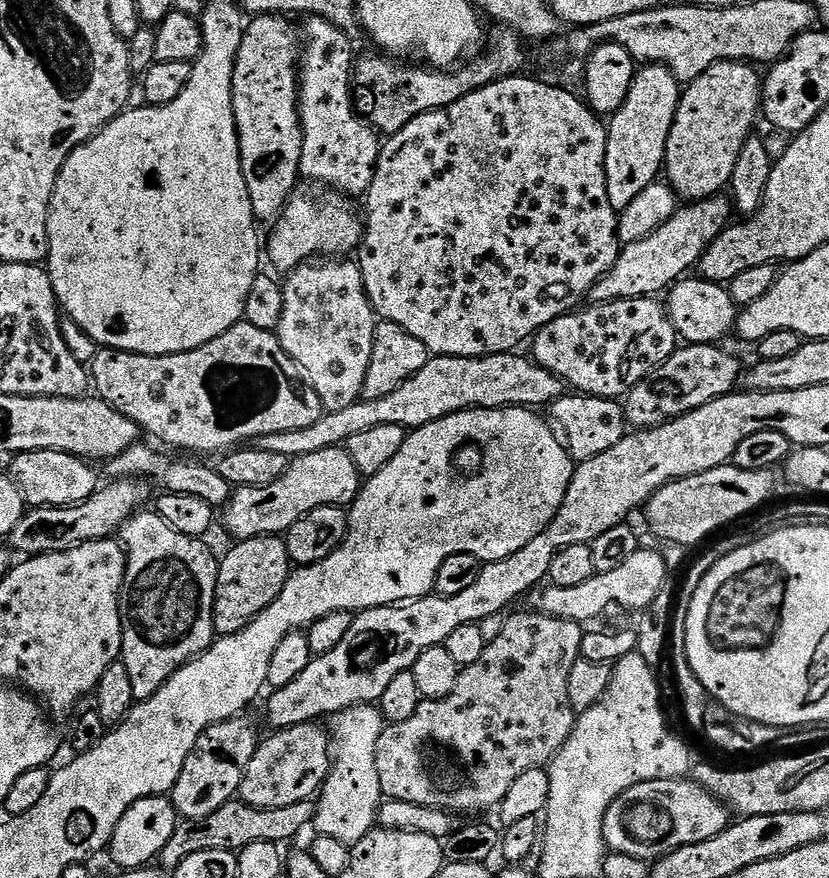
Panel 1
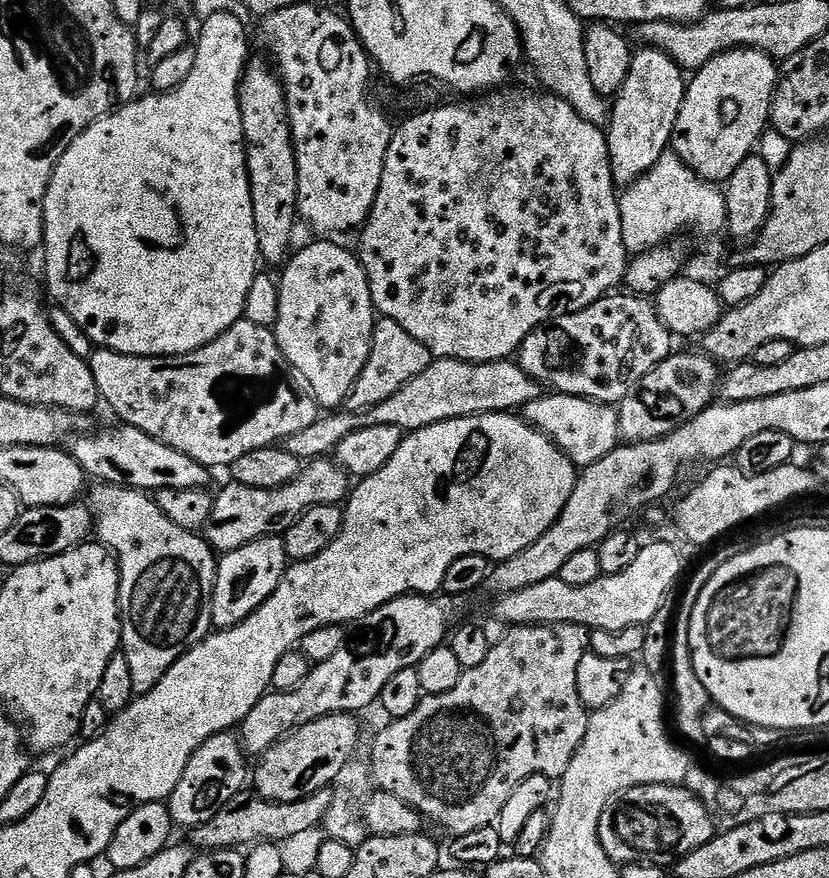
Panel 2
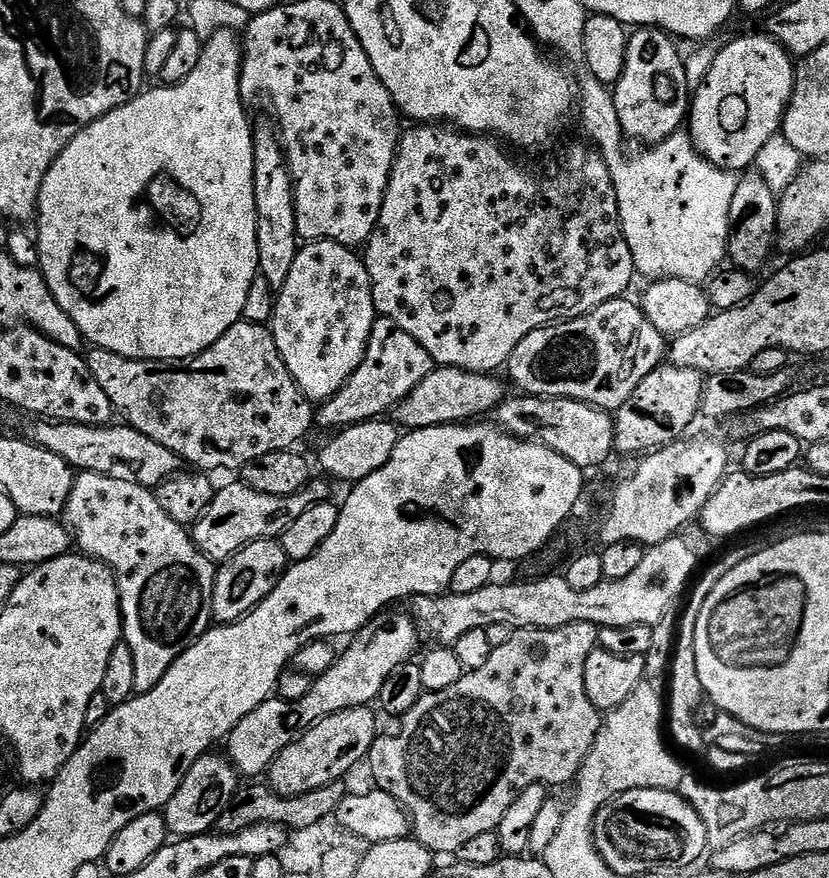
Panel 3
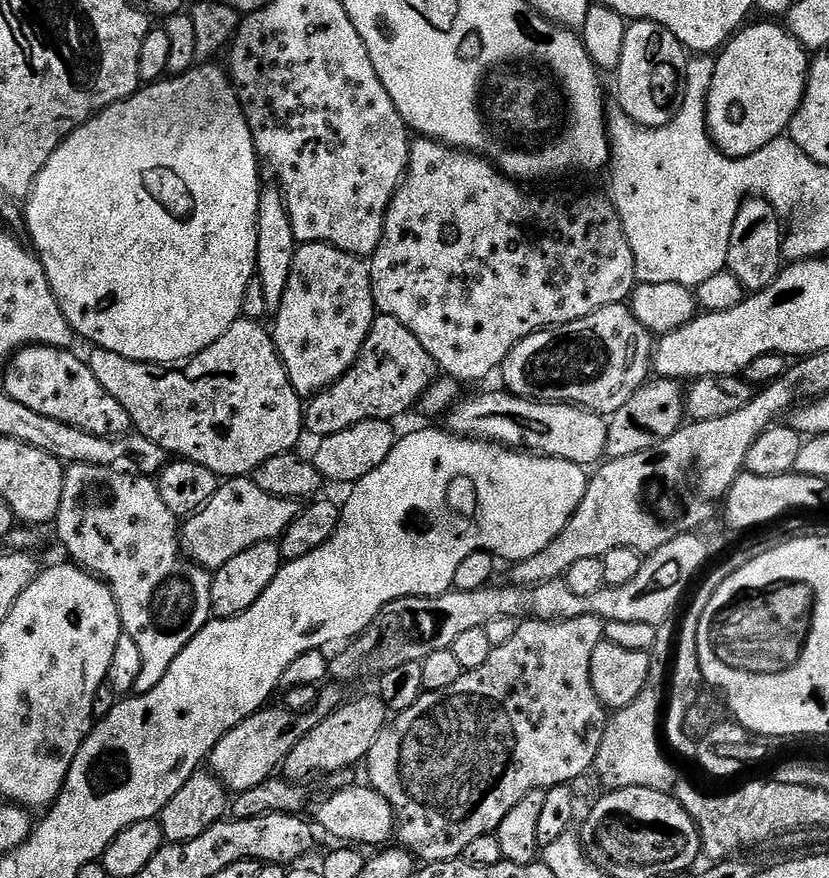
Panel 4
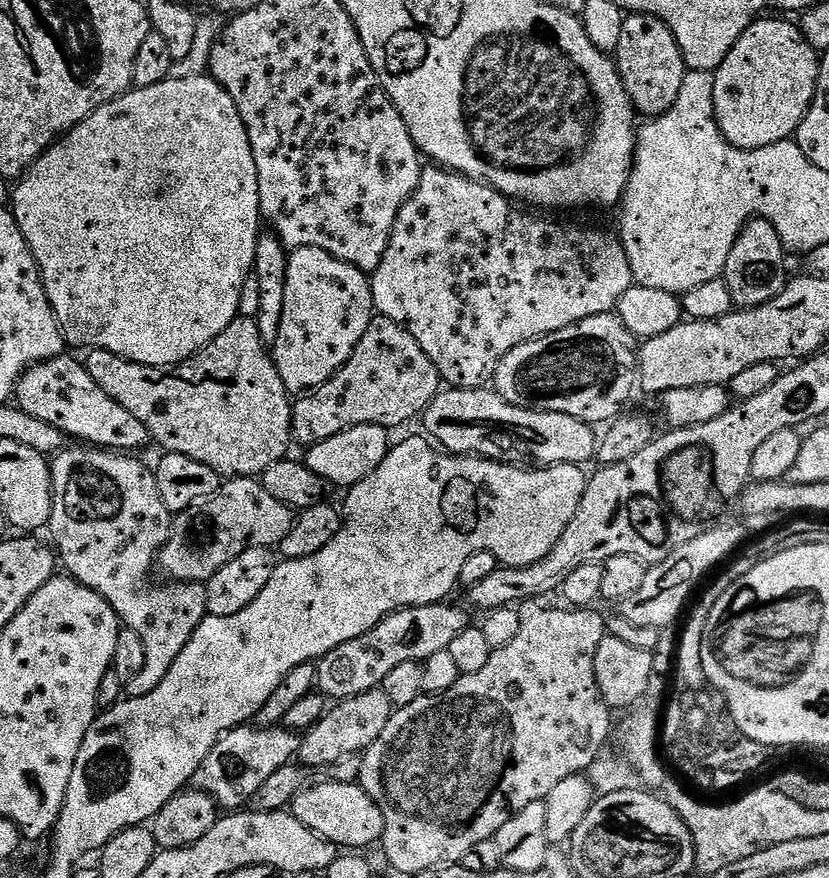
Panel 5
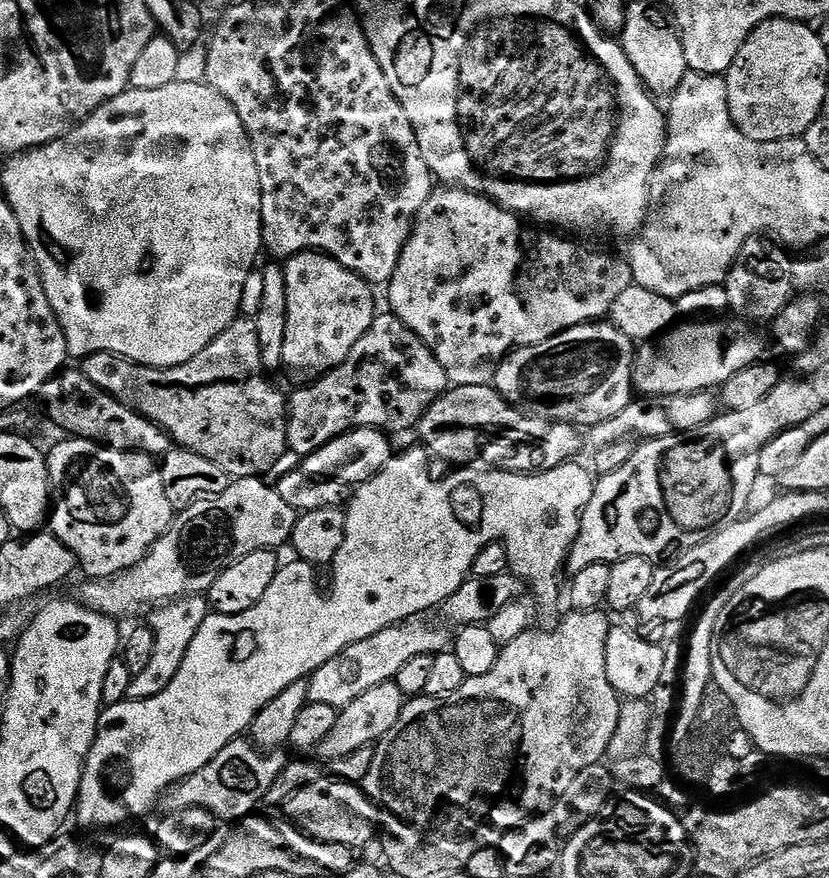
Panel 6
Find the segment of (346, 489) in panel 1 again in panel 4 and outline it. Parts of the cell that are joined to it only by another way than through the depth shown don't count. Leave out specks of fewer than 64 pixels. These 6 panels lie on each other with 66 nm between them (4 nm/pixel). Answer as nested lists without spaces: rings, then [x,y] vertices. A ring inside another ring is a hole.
[[[228,478],[221,483],[210,502],[183,521],[180,546],[185,557],[193,564],[215,570],[230,562],[230,558],[238,558],[242,550],[250,550],[250,546],[267,540],[279,541],[301,511],[301,505],[295,500],[274,498],[274,494],[258,490],[251,478]]]

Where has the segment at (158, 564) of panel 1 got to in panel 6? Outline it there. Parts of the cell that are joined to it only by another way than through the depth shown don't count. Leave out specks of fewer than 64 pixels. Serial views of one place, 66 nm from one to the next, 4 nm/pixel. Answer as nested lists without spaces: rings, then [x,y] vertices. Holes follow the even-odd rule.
[[[64,438],[61,444],[56,444],[52,449],[47,449],[46,459],[48,462],[48,483],[52,486],[50,497],[50,531],[70,551],[74,553],[79,567],[84,568],[85,577],[93,580],[103,580],[110,576],[117,576],[125,568],[133,568],[142,558],[152,549],[154,542],[162,538],[162,534],[167,532],[174,519],[174,509],[170,506],[170,498],[166,498],[166,489],[162,487],[162,474],[160,473],[159,463],[151,456],[143,456],[137,452],[119,452],[113,448],[105,448],[95,444],[92,440],[82,440],[79,438]],[[203,595],[182,596],[151,613],[150,627],[154,636],[154,654],[150,654],[150,662],[142,674],[132,677],[128,699],[145,700],[154,698],[154,694],[162,694],[170,682],[174,682],[174,674],[178,674],[178,666],[182,666],[182,658],[186,658],[186,650],[190,650],[190,642],[194,642],[194,634],[198,634],[198,626],[210,614],[207,599]]]

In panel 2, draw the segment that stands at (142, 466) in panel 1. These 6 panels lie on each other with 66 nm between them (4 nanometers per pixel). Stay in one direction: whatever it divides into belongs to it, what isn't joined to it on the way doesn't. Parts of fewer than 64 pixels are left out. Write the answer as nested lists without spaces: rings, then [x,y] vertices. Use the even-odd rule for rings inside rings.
[[[116,427],[120,428],[108,428],[93,436],[77,435],[71,441],[72,457],[76,459],[78,466],[82,466],[85,477],[92,479],[93,476],[96,482],[104,486],[123,486],[152,494],[162,488],[190,490],[209,487],[209,468],[202,462],[194,462],[190,454],[182,454],[182,450],[174,450],[137,428]]]

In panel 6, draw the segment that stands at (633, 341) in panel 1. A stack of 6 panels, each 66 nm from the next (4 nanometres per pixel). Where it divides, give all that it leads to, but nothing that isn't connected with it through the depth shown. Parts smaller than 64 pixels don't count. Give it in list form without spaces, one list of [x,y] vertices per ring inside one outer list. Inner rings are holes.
[[[593,322],[591,324],[579,324],[570,330],[566,330],[562,334],[558,334],[554,338],[550,338],[546,342],[538,342],[529,348],[518,348],[514,352],[508,353],[498,367],[496,367],[496,378],[494,387],[497,392],[504,395],[504,399],[514,407],[519,408],[521,412],[537,416],[543,420],[553,420],[556,424],[574,424],[581,429],[587,430],[593,424],[598,422],[606,422],[606,418],[614,418],[614,414],[626,410],[626,406],[630,406],[630,402],[634,398],[634,389],[632,387],[632,365],[634,363],[634,342],[626,334],[622,334],[622,330],[618,330],[610,322]]]

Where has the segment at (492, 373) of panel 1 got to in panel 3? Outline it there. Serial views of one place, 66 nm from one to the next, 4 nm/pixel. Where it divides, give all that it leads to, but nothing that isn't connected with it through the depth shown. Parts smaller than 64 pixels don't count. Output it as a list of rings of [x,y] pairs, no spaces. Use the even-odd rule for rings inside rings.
[[[443,366],[433,367],[430,374],[426,374],[426,378],[422,378],[422,382],[418,382],[418,386],[414,386],[414,390],[410,390],[410,394],[406,394],[406,398],[402,398],[402,402],[396,405],[394,409],[394,420],[401,429],[411,430],[414,428],[433,428],[434,426],[442,426],[443,424],[459,424],[461,422],[472,422],[477,418],[484,418],[487,414],[495,413],[496,409],[504,403],[506,393],[500,385],[499,375],[489,374],[487,372],[467,372],[461,368],[446,368]]]

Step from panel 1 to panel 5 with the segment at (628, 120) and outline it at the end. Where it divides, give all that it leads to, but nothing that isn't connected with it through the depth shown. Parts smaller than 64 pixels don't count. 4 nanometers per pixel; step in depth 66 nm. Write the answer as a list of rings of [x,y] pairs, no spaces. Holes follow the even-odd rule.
[[[644,13],[627,15],[614,58],[632,106],[641,117],[663,116],[678,102],[688,67],[673,32],[660,19]]]

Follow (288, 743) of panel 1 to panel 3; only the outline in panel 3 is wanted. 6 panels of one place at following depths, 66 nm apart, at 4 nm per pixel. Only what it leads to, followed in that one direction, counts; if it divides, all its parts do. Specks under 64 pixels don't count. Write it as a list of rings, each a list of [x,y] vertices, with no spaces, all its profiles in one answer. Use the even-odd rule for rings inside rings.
[[[371,707],[347,708],[338,714],[330,714],[324,720],[316,721],[315,726],[303,733],[293,744],[286,746],[274,758],[266,773],[266,783],[278,794],[297,796],[310,794],[318,786],[333,784],[335,780],[344,780],[347,772],[356,763],[367,757],[372,743],[376,741],[377,713]]]

